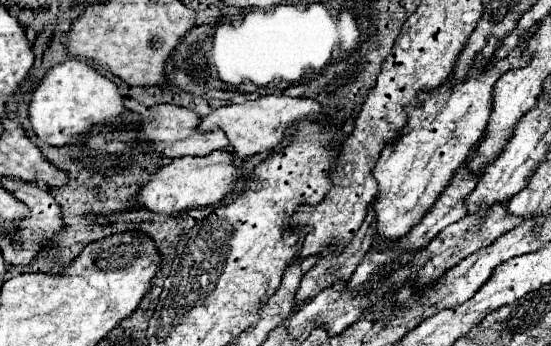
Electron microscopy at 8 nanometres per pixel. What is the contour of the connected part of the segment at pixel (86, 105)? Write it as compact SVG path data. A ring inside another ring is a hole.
M66 60L54 68L50 68L44 78L38 82L36 90L32 92L28 116L34 134L52 146L70 144L70 138L78 138L78 144L84 142L84 150L94 154L122 154L128 150L126 142L114 138L114 132L100 130L110 118L118 118L124 114L122 96L118 94L116 84L108 78L100 76L90 64L82 60Z

